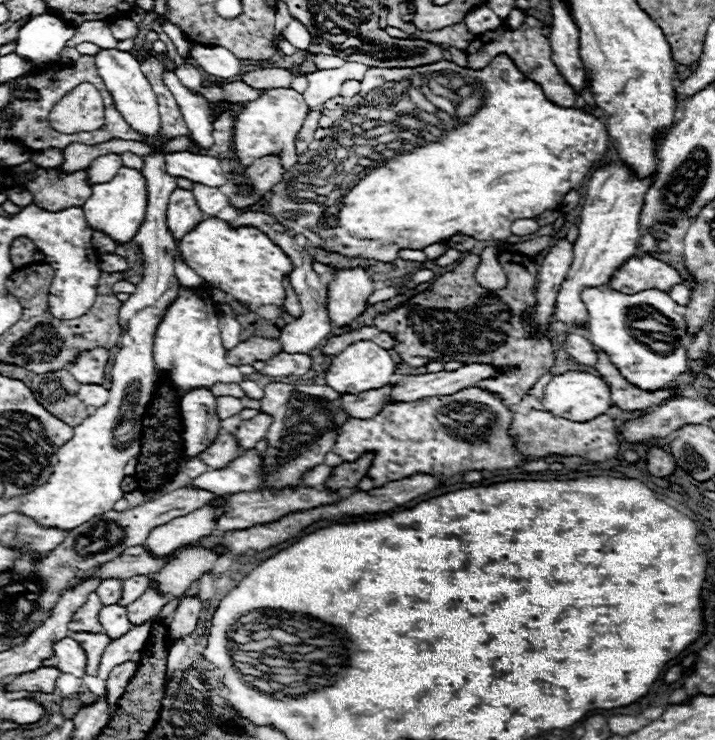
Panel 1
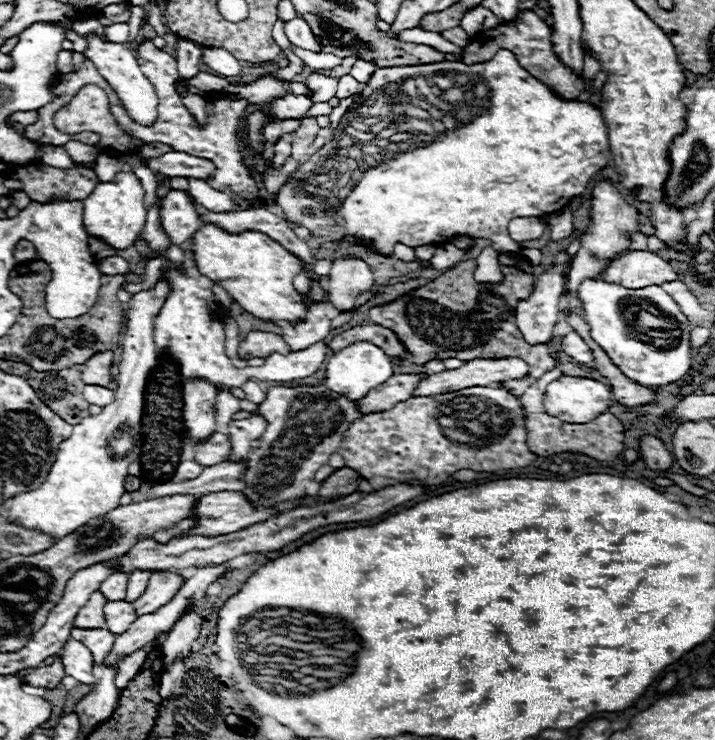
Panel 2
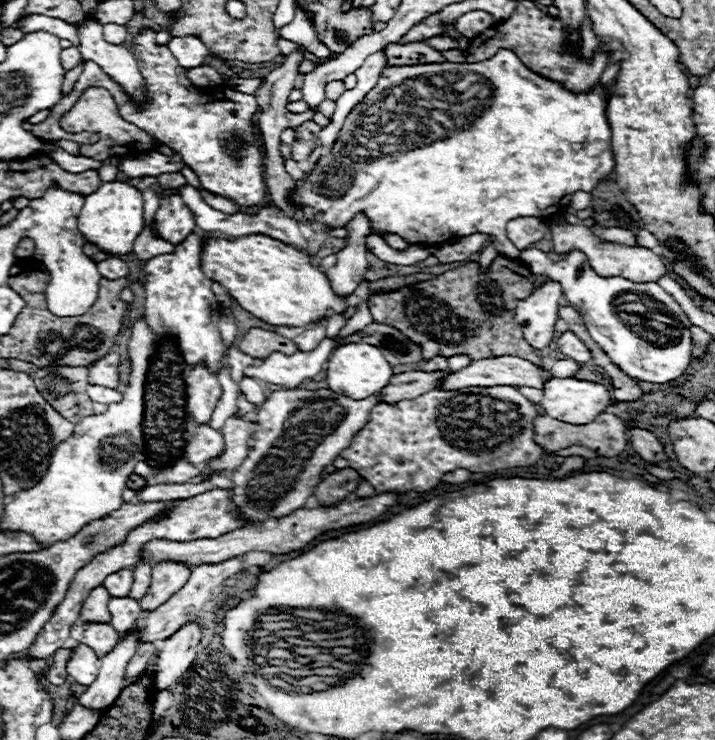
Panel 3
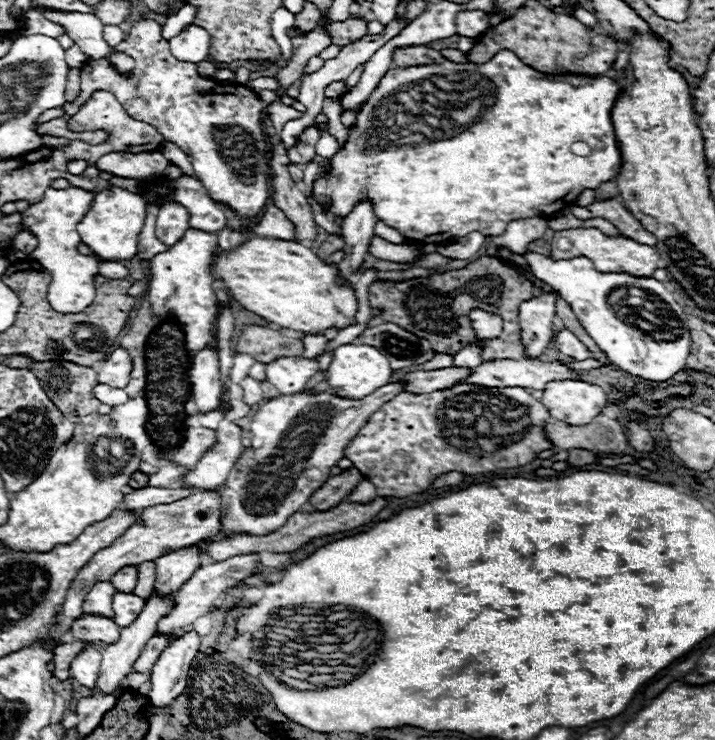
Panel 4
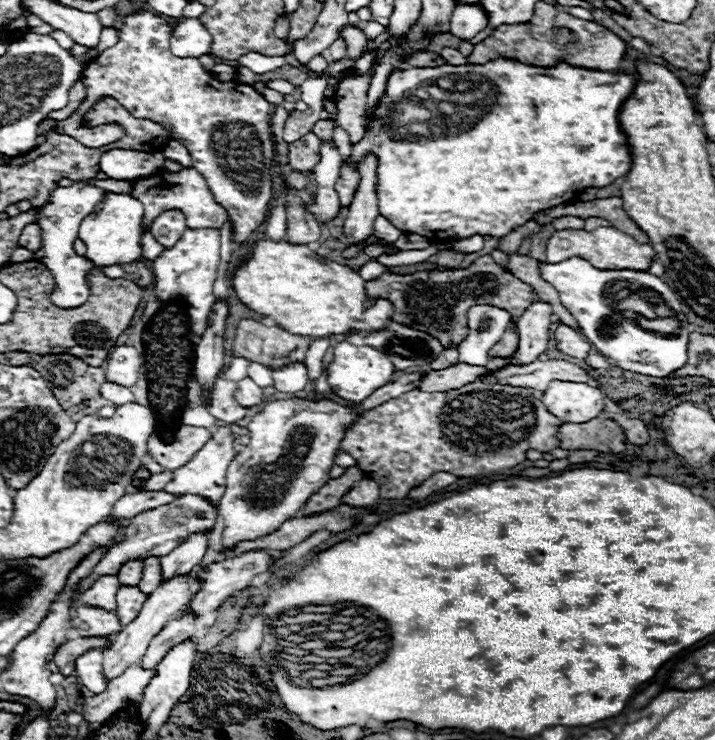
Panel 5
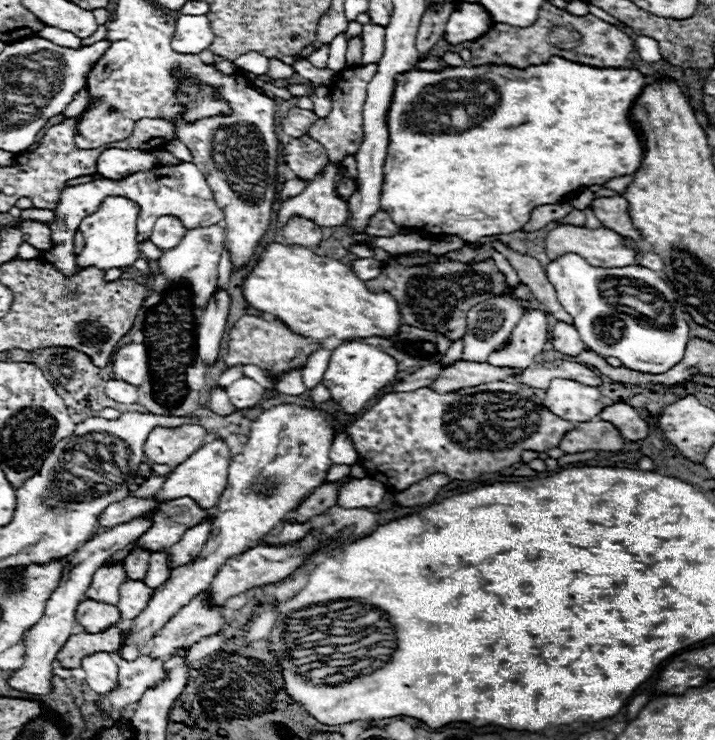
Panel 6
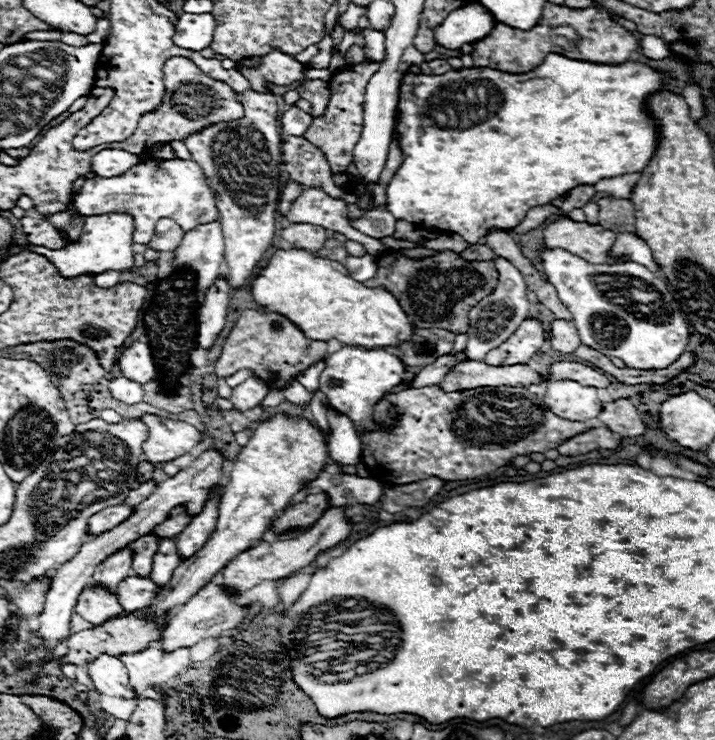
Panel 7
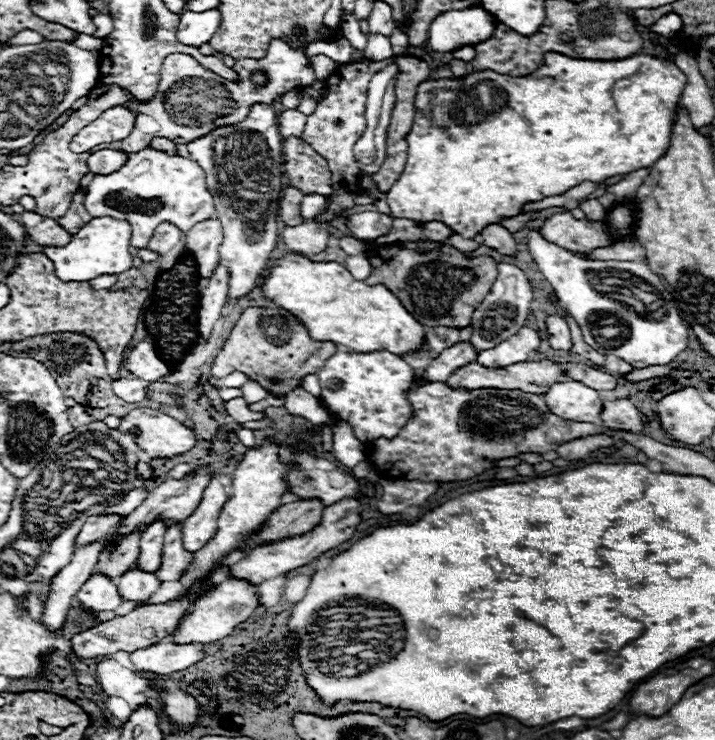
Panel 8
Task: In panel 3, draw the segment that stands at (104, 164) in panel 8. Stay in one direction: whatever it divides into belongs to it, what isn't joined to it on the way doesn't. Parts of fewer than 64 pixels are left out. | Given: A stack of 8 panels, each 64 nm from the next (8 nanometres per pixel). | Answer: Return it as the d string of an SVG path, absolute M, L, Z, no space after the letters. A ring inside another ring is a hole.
M52 148L50 156L52 156L60 166L64 166L68 172L72 172L72 174L84 172L84 170L88 170L88 168L98 170L98 168L102 166L100 160L90 160L90 158L82 158L82 156L72 156L72 154L68 154L66 150L62 150L62 148ZM146 152L138 156L126 156L118 158L118 172L128 176L128 178L142 178L142 176L160 176L164 172L178 172L184 164L184 160L178 158L168 158L160 152Z

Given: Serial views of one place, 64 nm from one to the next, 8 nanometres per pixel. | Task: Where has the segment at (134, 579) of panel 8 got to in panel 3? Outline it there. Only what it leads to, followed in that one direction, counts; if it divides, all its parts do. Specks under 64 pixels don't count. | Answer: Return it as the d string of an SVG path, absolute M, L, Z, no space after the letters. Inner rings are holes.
M126 596L126 598L110 598L108 602L112 620L110 624L122 634L126 630L130 630L134 626L134 622L140 618L142 610L140 610L140 602Z

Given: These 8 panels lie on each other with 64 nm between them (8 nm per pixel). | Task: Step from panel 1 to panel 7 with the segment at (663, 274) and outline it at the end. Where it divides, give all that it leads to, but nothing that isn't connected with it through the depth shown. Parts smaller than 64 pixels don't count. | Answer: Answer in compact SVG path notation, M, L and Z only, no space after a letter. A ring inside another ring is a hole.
M560 216L544 228L544 242L550 248L564 248L594 264L614 262L606 256L614 244L614 232L600 224L574 222L568 216Z

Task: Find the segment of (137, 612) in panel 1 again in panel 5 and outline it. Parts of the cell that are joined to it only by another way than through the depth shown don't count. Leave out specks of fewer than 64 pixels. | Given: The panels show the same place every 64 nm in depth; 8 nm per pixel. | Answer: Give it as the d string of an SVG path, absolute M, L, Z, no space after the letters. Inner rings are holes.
M196 532L190 534L186 542L178 544L170 554L162 556L160 564L162 564L164 582L174 574L188 574L190 570L194 570L202 562L206 546L208 546L206 532Z

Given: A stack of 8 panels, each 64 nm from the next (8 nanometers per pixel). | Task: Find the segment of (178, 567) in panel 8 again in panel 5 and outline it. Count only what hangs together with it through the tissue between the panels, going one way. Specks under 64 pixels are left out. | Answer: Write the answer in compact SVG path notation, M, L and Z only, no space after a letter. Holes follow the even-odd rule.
M150 556L146 558L146 566L142 572L142 580L140 580L140 590L146 590L146 594L154 592L158 586L162 584L162 568L160 568L160 558L158 556Z

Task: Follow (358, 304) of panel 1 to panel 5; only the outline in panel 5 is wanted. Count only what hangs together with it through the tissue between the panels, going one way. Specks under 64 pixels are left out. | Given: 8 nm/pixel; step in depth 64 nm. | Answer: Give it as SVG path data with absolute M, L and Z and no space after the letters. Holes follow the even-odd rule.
M366 154L358 162L360 184L352 204L348 206L348 216L344 220L344 234L354 244L372 236L372 226L378 216L378 198L376 198L378 164L380 162L376 154Z

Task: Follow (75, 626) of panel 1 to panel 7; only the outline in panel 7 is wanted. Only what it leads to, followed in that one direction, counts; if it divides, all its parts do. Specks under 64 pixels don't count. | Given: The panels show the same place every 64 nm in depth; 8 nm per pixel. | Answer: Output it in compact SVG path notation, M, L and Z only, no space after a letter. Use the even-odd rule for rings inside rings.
M130 546L110 554L104 562L100 562L96 566L96 572L92 576L92 584L104 584L116 592L118 582L122 578L130 576L130 572L132 572L132 556L134 556L134 552Z

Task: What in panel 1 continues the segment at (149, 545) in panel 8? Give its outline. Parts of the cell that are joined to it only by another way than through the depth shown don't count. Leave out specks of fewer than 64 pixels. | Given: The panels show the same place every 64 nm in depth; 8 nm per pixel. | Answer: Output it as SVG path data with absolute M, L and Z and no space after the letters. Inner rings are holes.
M108 578L108 580L102 580L96 594L102 598L102 604L114 604L122 598L122 580L118 578Z

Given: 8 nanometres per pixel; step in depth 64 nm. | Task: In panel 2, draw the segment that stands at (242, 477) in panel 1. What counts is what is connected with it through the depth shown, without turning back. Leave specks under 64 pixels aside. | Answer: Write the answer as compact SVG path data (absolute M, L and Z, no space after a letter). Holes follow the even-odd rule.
M222 462L216 466L206 466L204 472L194 478L194 480L186 480L180 484L174 482L164 482L164 484L156 484L150 488L152 498L162 498L162 496L174 496L174 494L194 494L194 496L202 496L208 492L238 492L242 490L242 486L246 486L240 476L244 470L244 462L238 464L230 464L230 462Z

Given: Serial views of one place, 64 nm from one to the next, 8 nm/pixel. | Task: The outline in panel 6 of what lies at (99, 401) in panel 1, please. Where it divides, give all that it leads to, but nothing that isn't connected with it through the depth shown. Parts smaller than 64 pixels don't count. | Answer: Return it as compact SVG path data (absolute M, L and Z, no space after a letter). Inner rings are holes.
M110 380L106 384L106 394L122 404L134 404L138 402L138 388L124 382L124 380Z

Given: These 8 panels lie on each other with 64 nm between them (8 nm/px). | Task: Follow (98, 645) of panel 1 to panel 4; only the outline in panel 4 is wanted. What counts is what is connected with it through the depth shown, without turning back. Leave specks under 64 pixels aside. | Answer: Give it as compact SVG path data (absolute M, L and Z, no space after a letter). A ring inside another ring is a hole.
M82 614L72 622L72 632L78 640L90 642L90 644L100 644L100 642L114 642L120 634L120 628L112 618L96 616L96 614Z

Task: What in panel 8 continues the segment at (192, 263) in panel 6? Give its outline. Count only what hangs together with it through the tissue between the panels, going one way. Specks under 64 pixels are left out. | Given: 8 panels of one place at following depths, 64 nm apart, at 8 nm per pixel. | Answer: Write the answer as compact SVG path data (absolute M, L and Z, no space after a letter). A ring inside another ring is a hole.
M208 218L186 232L184 250L196 260L200 278L208 278L218 266L218 246L222 242L222 226L216 218Z

